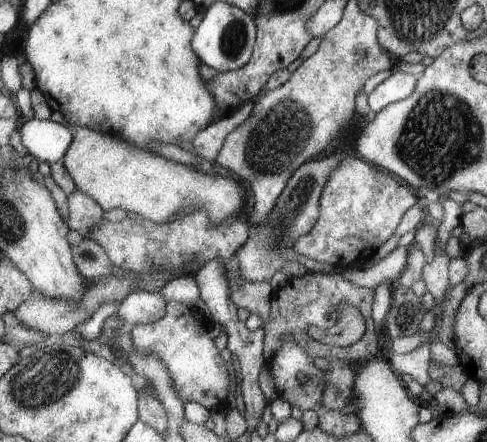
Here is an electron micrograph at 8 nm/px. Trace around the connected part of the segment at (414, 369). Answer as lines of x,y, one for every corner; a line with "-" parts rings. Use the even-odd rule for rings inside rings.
423,342
419,344
413,352
409,354
391,354
389,356
389,364
391,368
397,372
397,374
407,374
407,376
413,376
421,386
427,386
427,382
431,380
429,378
429,368
431,368
431,344
429,342

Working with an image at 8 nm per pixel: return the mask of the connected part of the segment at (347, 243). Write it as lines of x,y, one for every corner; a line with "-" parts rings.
345,156
323,186
319,220
309,234
295,242
293,252
339,270
353,268
353,264
371,260
377,246
381,246
393,234
401,216
413,204
415,196
391,174
359,158

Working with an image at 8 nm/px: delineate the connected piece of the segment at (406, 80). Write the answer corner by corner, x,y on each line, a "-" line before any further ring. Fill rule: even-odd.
393,72
387,80
383,80
379,86
373,88
373,92
367,96
367,106
371,112
379,112
389,104
405,100
417,84
417,78
405,72

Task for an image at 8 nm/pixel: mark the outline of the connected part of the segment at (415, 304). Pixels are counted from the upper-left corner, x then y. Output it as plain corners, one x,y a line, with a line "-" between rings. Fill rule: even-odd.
397,288
391,292
391,308
385,314
385,334
393,338
411,338
417,334
419,322
427,314
421,306
421,298
411,288

